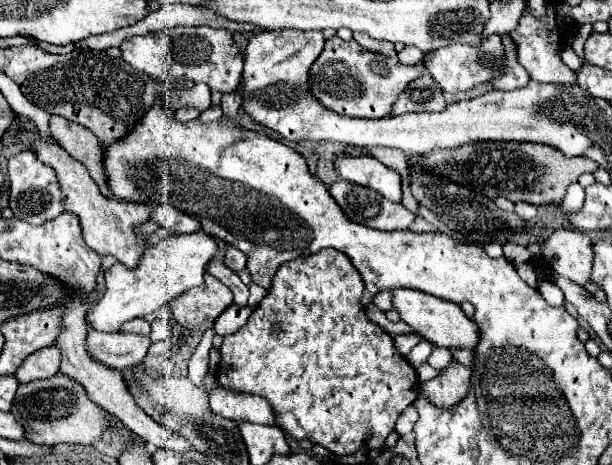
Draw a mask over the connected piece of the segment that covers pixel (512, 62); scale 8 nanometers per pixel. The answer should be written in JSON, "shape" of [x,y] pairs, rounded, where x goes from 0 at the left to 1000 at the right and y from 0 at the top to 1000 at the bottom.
{"shape":[[[822,77],[819,82],[822,90],[822,103],[825,103],[825,138],[822,138],[822,163],[815,168],[806,168],[796,176],[796,185],[802,194],[842,194],[842,189],[851,189],[858,185],[868,168],[864,159],[858,155],[858,146],[845,133],[845,116],[842,116],[842,99],[838,99],[838,86],[835,77]]]}

